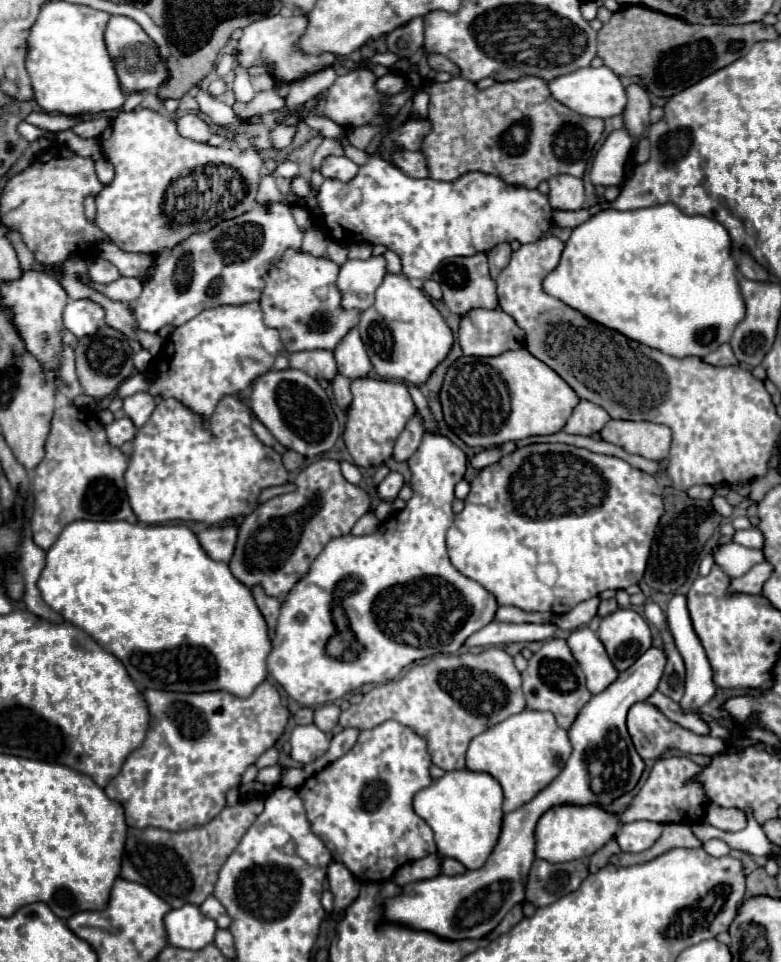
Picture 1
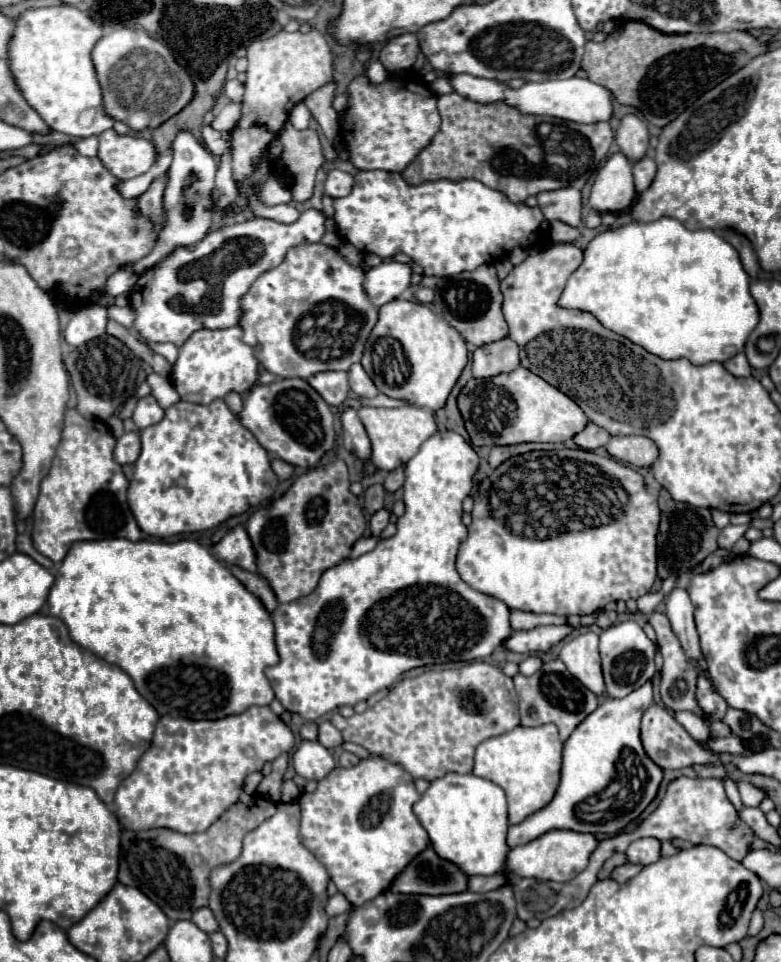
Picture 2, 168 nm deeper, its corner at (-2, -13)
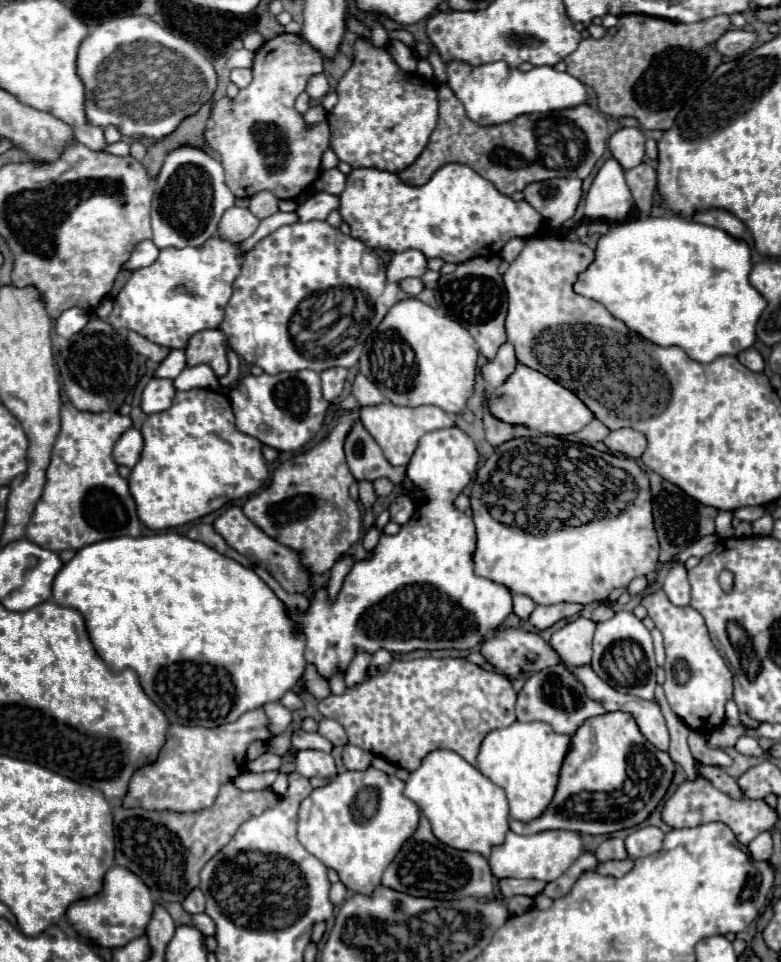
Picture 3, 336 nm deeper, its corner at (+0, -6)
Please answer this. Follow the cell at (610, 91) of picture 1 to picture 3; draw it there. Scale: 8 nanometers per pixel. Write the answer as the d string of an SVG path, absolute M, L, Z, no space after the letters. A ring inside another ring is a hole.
M461 61L447 63L447 85L463 103L467 117L479 125L507 123L525 113L547 113L573 109L587 101L587 87L569 73L559 73L553 67L533 67L523 73L509 69L503 61L471 67Z

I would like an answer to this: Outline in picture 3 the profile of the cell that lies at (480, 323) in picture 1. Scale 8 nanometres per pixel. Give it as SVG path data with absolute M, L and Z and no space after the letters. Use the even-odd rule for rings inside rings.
M507 341L499 347L497 355L481 367L481 375L487 385L497 387L515 371L515 365L517 365L517 357L515 357L513 345Z

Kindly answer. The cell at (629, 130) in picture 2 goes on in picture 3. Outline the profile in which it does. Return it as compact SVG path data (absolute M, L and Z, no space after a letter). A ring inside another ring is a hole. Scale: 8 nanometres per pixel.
M621 127L611 135L609 149L623 169L631 169L645 159L645 135L637 127Z

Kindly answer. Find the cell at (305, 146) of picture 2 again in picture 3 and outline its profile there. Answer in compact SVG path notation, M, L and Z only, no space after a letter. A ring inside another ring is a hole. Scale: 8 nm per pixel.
M317 105L317 107L311 107L311 109L303 115L303 119L305 119L307 125L317 125L317 123L327 121L327 111L325 111L321 105Z

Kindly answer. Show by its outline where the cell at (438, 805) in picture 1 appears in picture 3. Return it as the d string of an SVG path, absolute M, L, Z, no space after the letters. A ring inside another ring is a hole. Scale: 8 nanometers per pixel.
M431 751L423 759L421 767L405 781L405 795L421 807L423 815L431 823L433 835L437 835L437 839L449 847L479 853L489 859L489 851L497 843L505 841L509 831L509 807L505 791L481 775L477 767L469 765L455 751Z

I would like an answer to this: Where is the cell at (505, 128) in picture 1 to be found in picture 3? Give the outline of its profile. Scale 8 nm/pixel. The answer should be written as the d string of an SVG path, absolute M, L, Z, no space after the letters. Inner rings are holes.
M441 85L437 91L439 123L423 153L413 165L399 173L407 185L423 185L439 167L447 163L463 163L475 167L475 171L489 179L503 195L513 195L515 191L523 191L533 181L555 177L585 179L607 147L607 121L589 105L577 105L573 109L551 111L545 115L519 115L509 123L485 127L465 115L461 101L453 95L453 91L449 91L449 85Z

